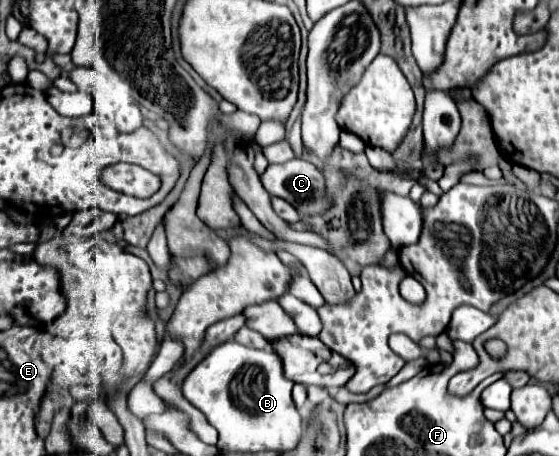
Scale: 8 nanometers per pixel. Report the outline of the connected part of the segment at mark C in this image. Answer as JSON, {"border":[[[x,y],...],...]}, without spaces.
{"border":[[[291,159],[281,165],[269,165],[261,175],[269,195],[297,205],[301,215],[317,215],[329,209],[323,173],[309,161]]]}

